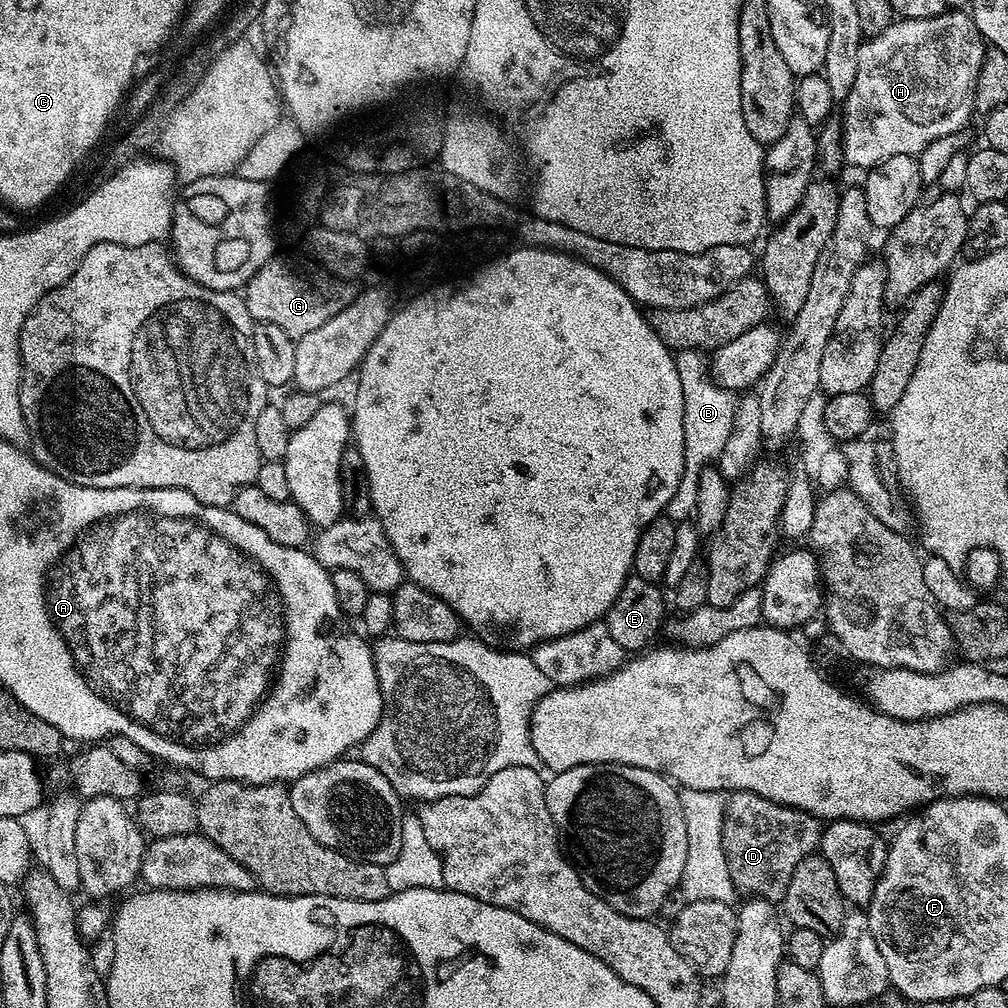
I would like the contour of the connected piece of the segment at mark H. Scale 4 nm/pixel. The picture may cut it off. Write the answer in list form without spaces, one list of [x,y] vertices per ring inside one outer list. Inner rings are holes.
[[[964,10],[944,12],[934,18],[900,18],[882,30],[882,34],[867,37],[858,50],[858,74],[854,74],[854,86],[842,100],[845,161],[861,170],[875,168],[886,162],[886,158],[894,158],[894,154],[916,156],[935,139],[963,129],[967,120],[974,116],[978,74],[982,70],[985,51],[984,37],[971,15]]]

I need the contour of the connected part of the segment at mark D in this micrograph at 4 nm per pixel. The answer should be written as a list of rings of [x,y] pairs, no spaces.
[[[732,792],[724,801],[724,825],[722,826],[722,846],[726,850],[726,866],[730,866],[730,878],[736,892],[744,898],[783,901],[790,878],[806,857],[813,855],[820,846],[822,824],[817,817],[797,808],[788,808],[773,800],[762,798],[753,792]]]

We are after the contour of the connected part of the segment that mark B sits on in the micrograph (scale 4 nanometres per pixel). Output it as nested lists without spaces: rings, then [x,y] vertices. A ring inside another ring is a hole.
[[[680,350],[675,353],[678,374],[682,378],[684,399],[684,473],[678,482],[678,490],[674,490],[674,498],[670,498],[666,514],[677,522],[687,521],[693,515],[701,473],[713,462],[719,461],[726,440],[730,438],[730,430],[734,426],[737,397],[713,382],[711,375],[706,371],[705,357],[703,360],[700,356],[703,355],[696,350]]]

